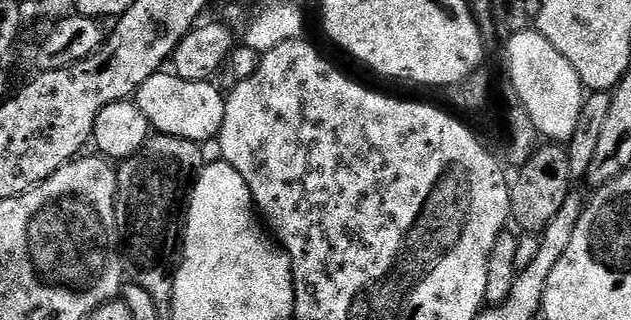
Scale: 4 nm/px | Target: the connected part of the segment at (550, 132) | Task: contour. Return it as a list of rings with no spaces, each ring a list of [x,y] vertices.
[[[528,30],[521,34],[513,34],[506,41],[507,44],[507,72],[511,75],[511,84],[515,87],[518,103],[529,110],[529,118],[533,118],[533,127],[540,137],[551,142],[566,142],[573,138],[573,130],[577,130],[577,118],[581,118],[581,106],[585,99],[585,89],[577,70],[569,66],[569,58],[549,42],[538,30]]]

